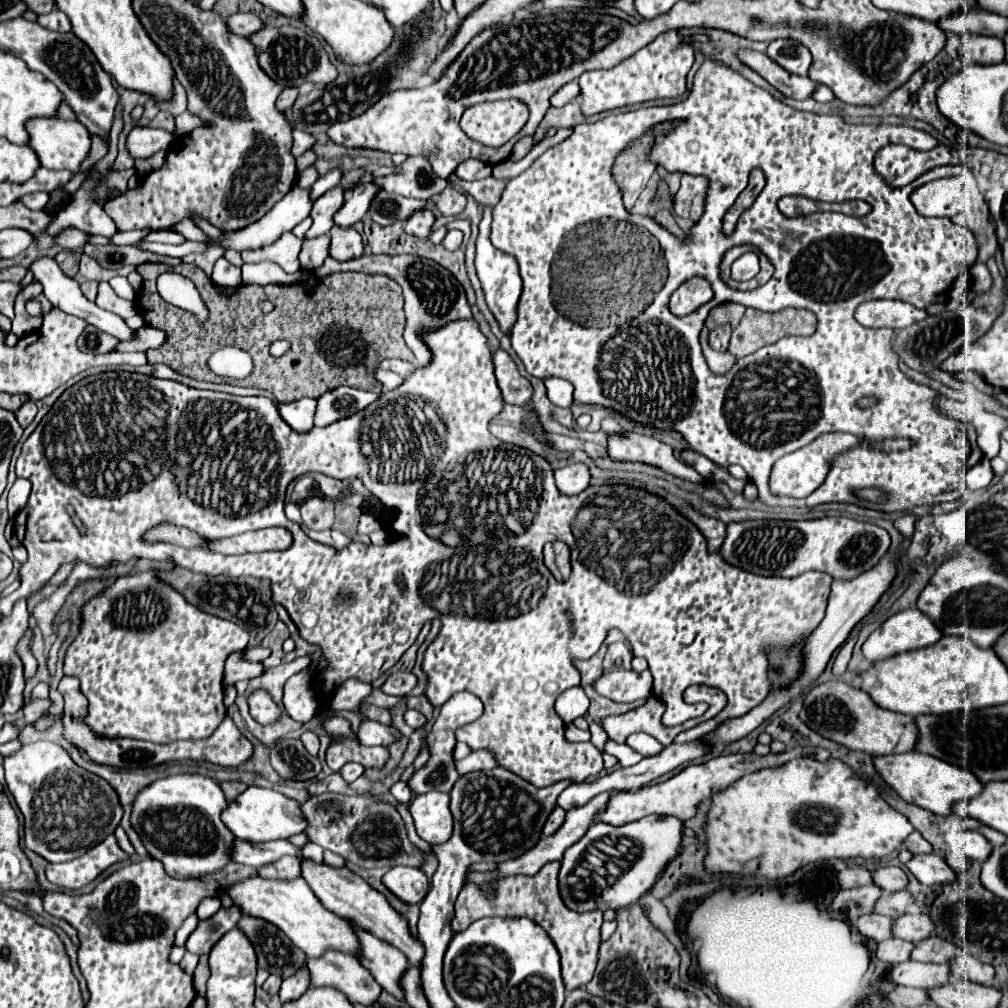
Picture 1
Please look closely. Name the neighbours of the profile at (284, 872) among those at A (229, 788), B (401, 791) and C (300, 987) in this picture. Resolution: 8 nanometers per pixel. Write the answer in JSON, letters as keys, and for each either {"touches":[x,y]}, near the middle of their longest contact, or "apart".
{"A":"apart","B":"apart","C":"apart"}

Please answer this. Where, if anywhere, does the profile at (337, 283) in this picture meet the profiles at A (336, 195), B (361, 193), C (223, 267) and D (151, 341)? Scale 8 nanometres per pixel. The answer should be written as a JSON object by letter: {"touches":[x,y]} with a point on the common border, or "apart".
{"A":"apart","B":"apart","C":{"touches":[213,281]},"D":{"touches":[163,341]}}

